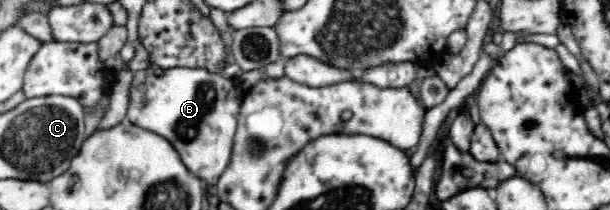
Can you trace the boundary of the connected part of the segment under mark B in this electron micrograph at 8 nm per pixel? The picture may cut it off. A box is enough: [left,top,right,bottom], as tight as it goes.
[125,66,241,184]

